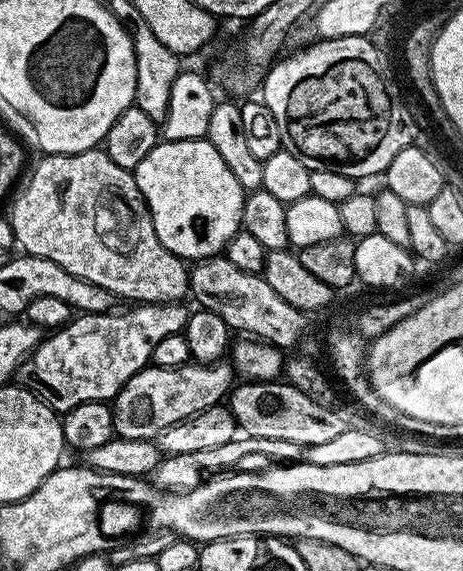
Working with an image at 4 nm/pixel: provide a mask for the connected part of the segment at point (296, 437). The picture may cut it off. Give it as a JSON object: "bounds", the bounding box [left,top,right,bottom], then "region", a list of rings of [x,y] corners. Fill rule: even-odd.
{"bounds":[229,381,349,449],"region":[[[243,381],[229,392],[229,410],[238,430],[253,439],[272,439],[298,443],[306,449],[321,445],[347,430],[349,423],[331,407],[326,407],[313,395],[306,395],[298,385],[284,381]]]}

